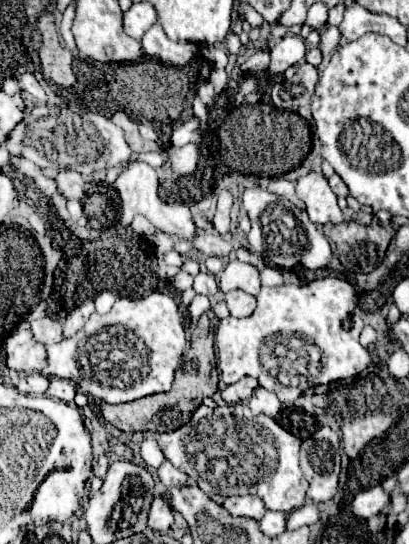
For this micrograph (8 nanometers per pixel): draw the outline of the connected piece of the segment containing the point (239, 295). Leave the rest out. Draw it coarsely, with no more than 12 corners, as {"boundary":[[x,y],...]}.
{"boundary":[[243,290],[225,294],[231,316],[247,318],[257,300]]}

